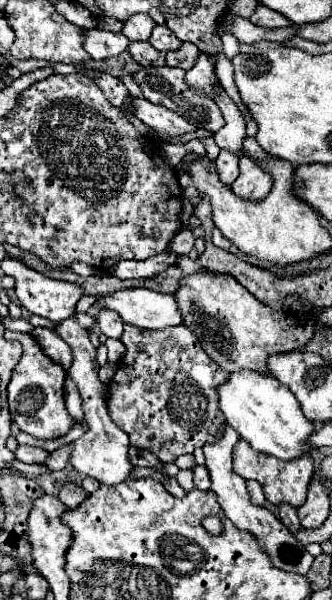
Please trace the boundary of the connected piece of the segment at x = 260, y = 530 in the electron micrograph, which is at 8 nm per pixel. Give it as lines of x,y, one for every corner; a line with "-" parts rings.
227,426
225,434
223,434
223,438
219,442
203,446
205,468
211,474
211,490
217,494
217,502
223,508
225,516
239,530
245,530
245,532
255,536
255,540
259,542
261,550
271,558
275,568
305,576
309,566
313,564
313,556
303,548
303,544
297,538
293,538
293,534
275,518
273,512
269,512
269,510
261,508
261,506
255,506
249,500
249,494
247,494
247,488
245,488
245,480
233,472
233,448
235,448
237,440
239,440
239,434
235,434
235,430
231,430
231,426

